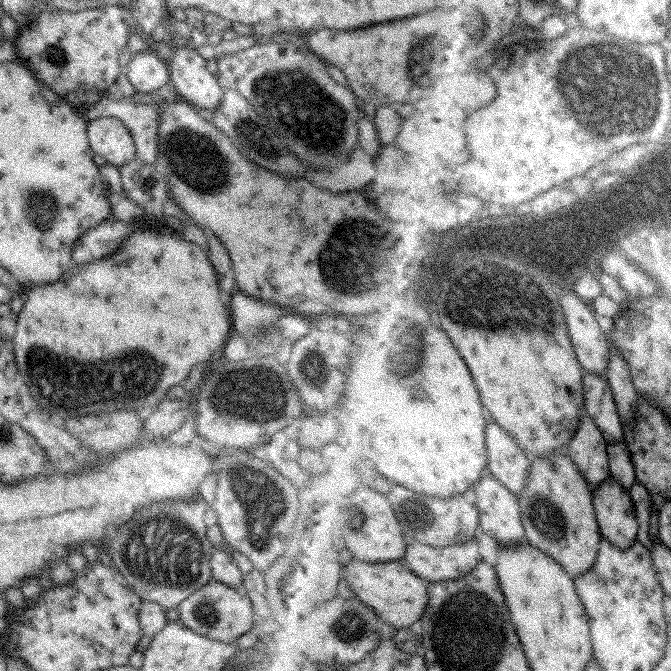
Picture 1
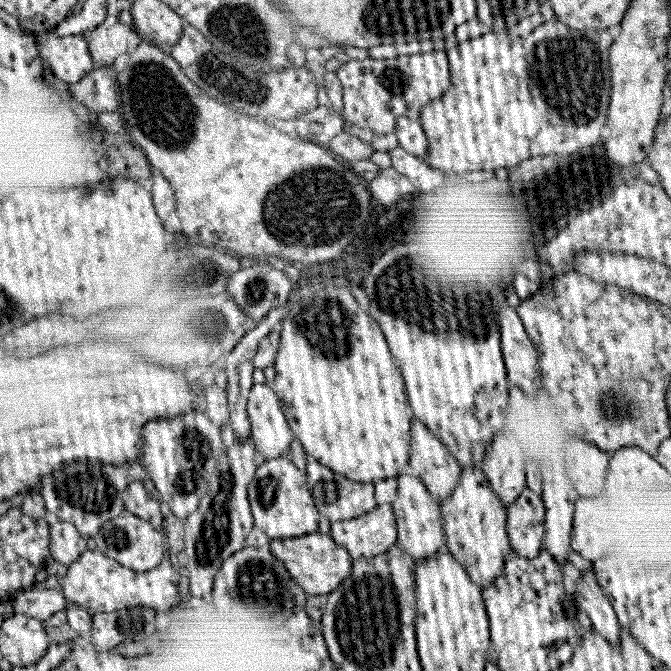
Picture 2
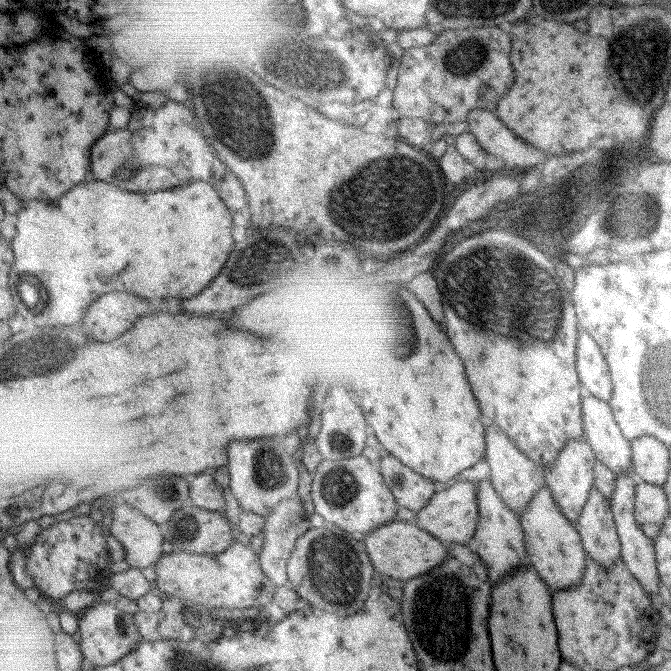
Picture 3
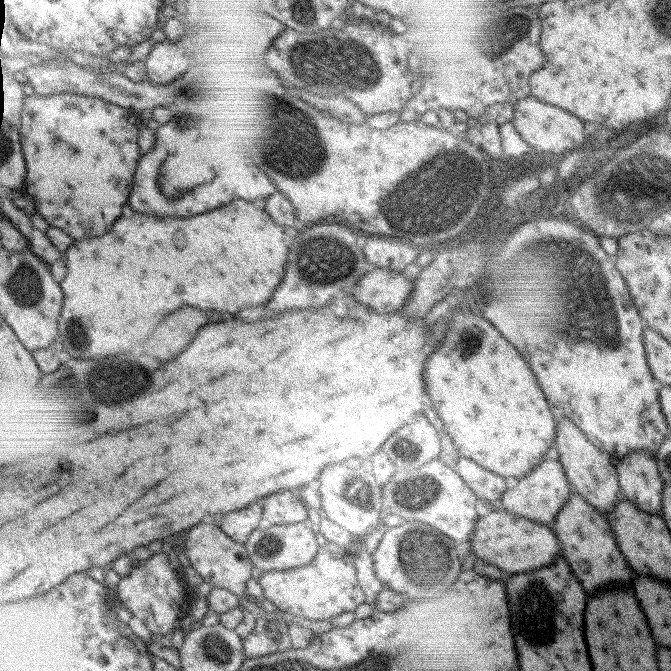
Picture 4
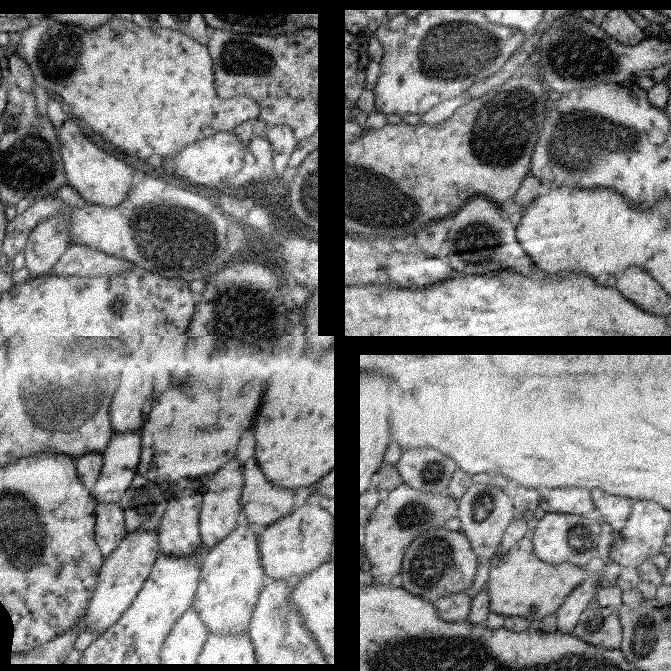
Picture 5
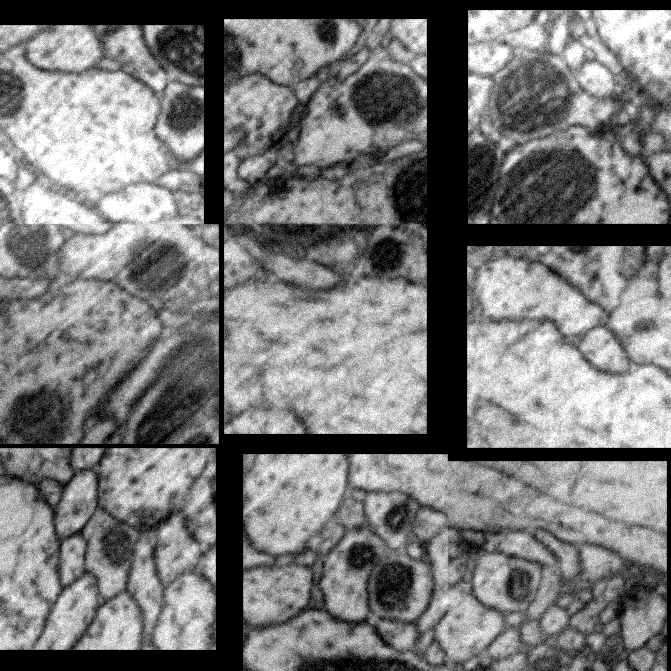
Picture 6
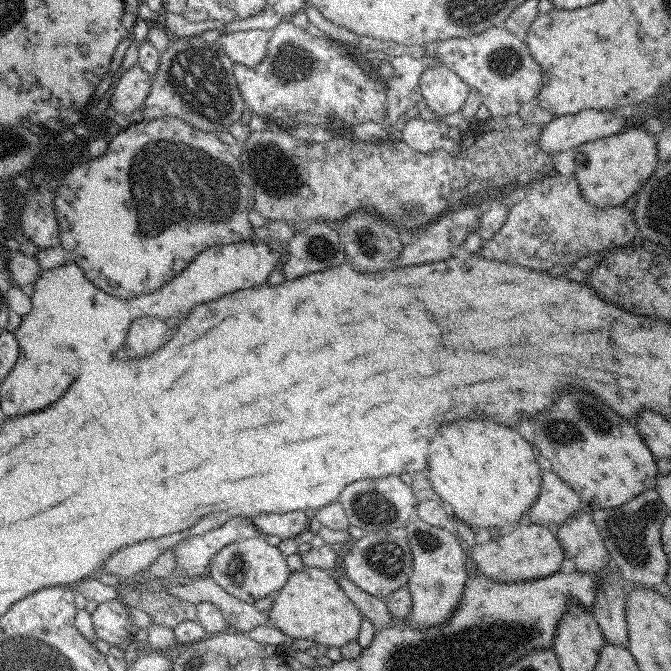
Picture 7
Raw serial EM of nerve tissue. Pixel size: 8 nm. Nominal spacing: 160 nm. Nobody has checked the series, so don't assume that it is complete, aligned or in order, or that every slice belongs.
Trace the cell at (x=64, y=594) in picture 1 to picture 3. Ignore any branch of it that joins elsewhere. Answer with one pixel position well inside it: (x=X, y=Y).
(x=70, y=557)

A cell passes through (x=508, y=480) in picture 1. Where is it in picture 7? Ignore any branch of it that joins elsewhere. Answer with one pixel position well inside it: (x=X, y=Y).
(x=578, y=536)

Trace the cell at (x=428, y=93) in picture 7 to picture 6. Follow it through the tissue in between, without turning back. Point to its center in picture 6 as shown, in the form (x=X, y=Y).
(x=92, y=130)

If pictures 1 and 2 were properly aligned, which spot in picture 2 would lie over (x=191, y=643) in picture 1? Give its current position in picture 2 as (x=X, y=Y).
(x=99, y=570)

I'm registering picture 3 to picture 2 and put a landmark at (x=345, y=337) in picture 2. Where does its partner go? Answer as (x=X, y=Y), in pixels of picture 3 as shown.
(x=410, y=322)

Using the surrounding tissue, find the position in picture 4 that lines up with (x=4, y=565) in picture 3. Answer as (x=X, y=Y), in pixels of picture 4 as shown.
(x=91, y=601)

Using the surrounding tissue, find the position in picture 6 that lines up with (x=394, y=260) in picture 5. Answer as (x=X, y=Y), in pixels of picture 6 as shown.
(x=313, y=281)

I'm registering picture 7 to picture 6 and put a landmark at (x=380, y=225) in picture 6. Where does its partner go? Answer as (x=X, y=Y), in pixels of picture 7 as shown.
(x=323, y=231)

